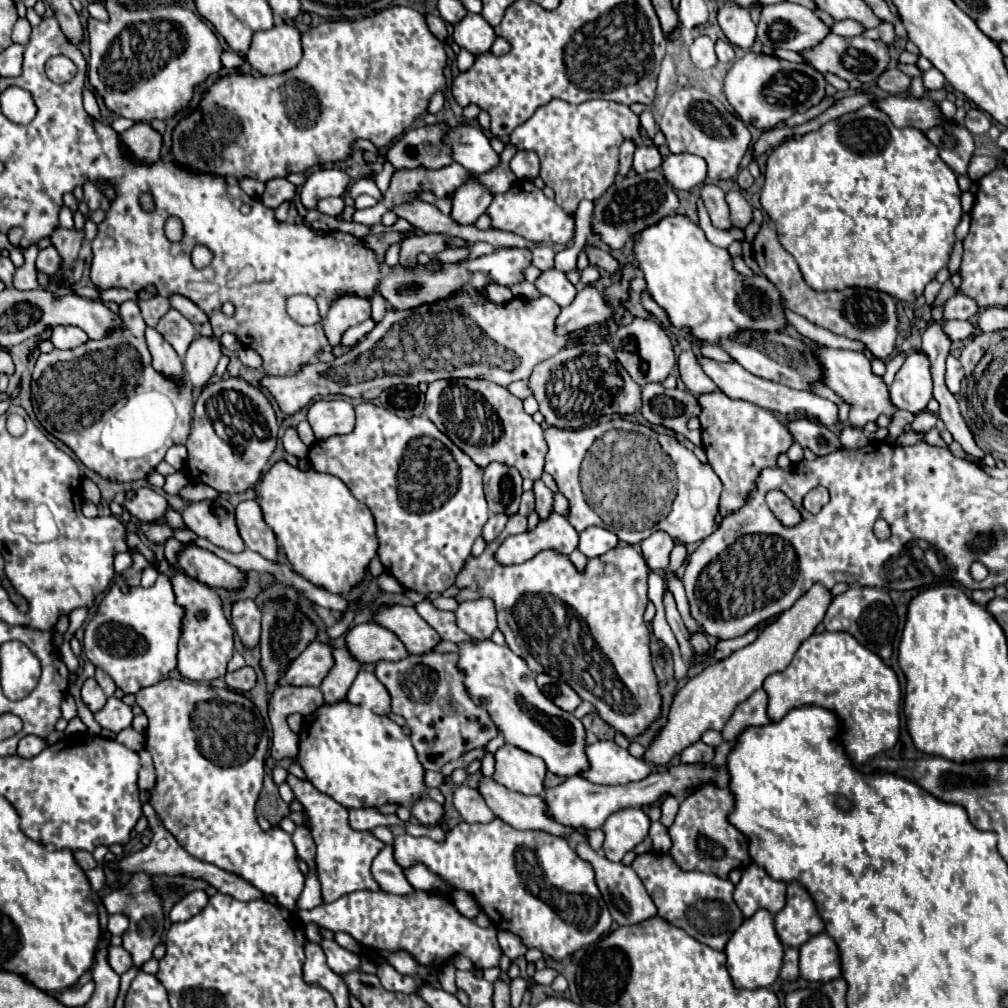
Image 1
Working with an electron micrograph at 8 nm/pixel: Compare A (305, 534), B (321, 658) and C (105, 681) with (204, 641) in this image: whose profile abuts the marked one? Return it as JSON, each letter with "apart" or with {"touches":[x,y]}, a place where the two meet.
{"A":"apart","B":"apart","C":"apart"}

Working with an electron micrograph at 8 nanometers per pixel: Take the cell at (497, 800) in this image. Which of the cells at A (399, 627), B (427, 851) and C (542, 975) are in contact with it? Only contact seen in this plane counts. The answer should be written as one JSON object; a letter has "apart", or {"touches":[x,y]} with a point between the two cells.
{"A":"apart","B":{"touches":[527,829]},"C":"apart"}

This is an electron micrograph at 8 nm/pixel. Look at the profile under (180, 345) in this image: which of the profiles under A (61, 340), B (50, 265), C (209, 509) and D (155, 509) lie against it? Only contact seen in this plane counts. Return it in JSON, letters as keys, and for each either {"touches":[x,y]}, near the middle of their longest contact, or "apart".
{"A":"apart","B":"apart","C":"apart","D":"apart"}

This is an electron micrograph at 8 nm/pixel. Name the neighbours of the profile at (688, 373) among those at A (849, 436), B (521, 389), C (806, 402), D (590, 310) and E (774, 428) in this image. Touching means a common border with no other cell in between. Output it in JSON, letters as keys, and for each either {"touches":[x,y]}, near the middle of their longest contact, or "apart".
{"A":"apart","B":"apart","C":{"touches":[707,374]},"D":"apart","E":{"touches":[707,393]}}

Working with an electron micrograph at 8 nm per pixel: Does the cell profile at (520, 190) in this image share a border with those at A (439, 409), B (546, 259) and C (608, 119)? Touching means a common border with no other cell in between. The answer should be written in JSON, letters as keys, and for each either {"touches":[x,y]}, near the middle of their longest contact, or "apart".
{"A":"apart","B":{"touches":[547,244]},"C":{"touches":[562,209]}}

